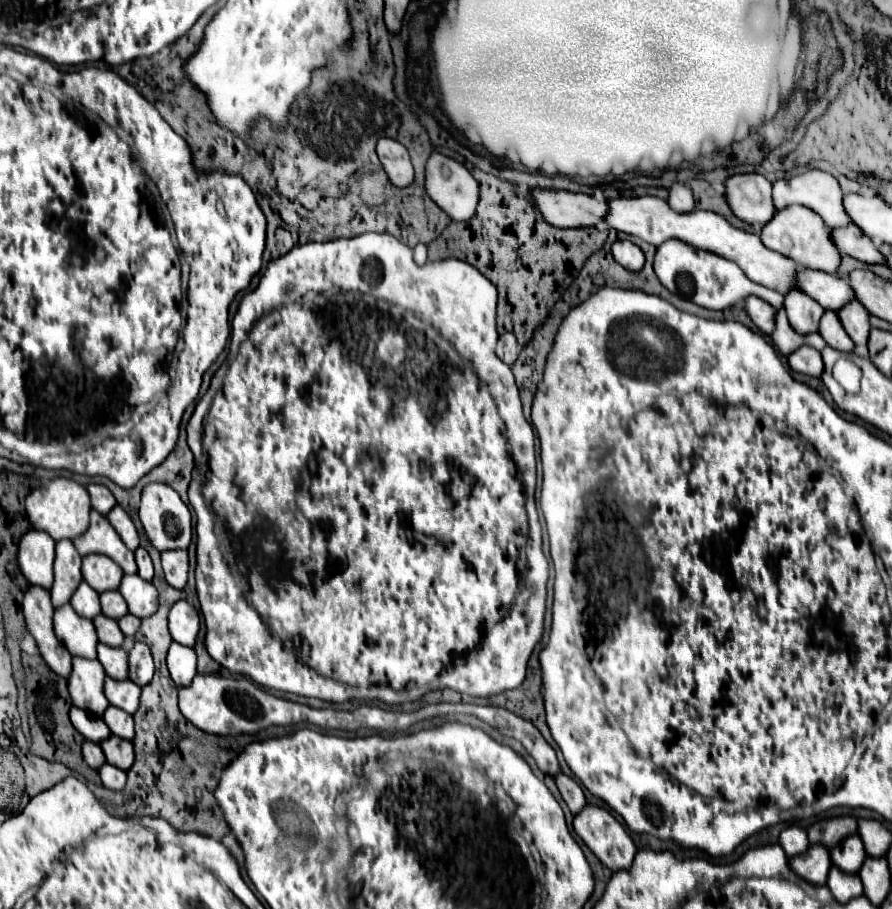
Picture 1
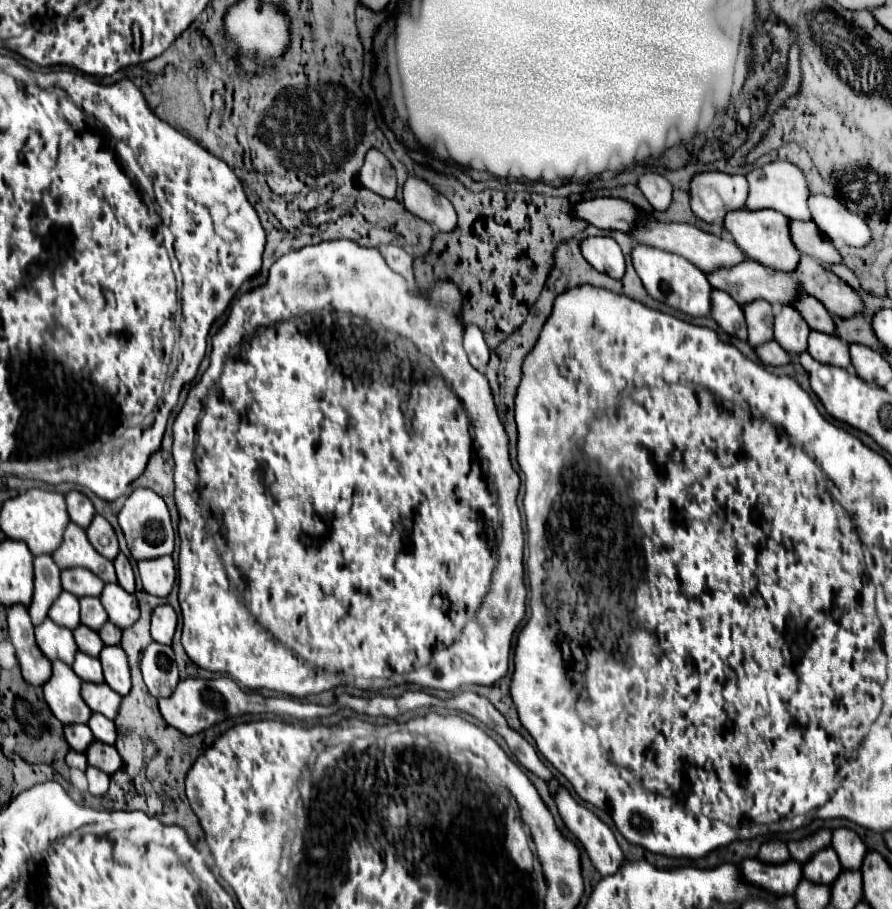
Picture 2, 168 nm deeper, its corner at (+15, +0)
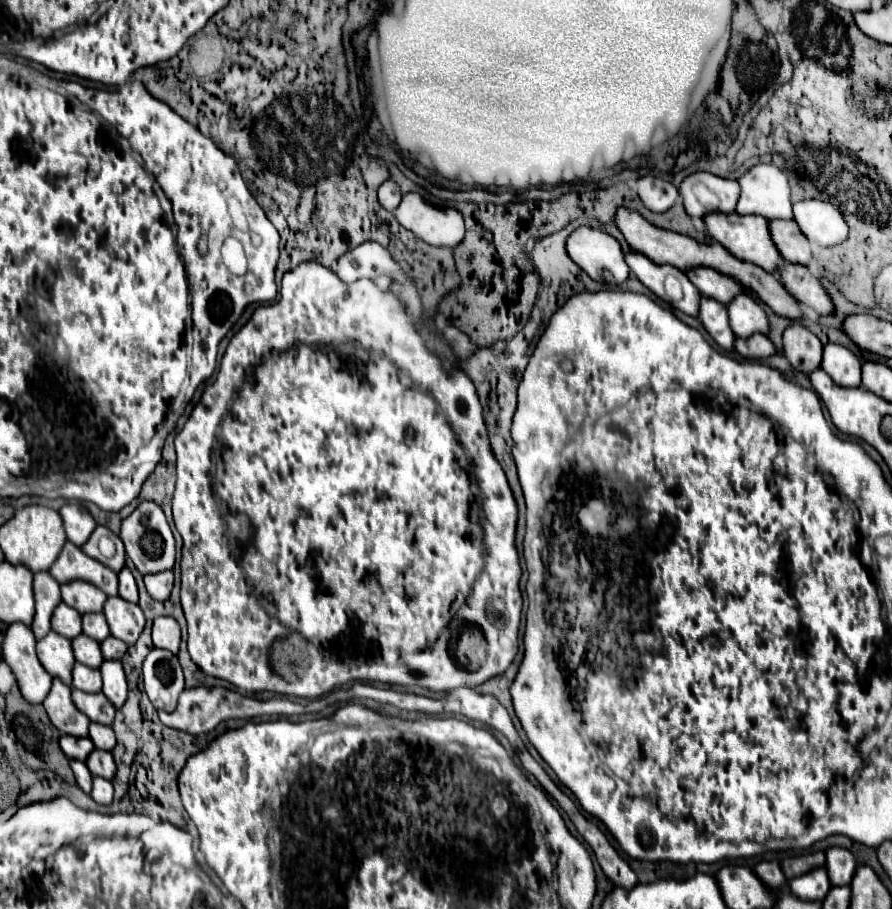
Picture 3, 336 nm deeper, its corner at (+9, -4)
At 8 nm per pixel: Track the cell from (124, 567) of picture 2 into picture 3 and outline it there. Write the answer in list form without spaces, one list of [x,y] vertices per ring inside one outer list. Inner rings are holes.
[[[124,566],[118,574],[120,578],[120,596],[128,602],[138,602],[138,588],[136,588],[136,582],[134,582],[134,576],[132,572]]]

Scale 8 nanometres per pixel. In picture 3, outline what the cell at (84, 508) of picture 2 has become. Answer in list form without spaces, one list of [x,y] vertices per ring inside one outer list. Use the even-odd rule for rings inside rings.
[[[78,504],[62,506],[60,514],[62,514],[62,520],[64,520],[64,530],[66,530],[68,540],[82,546],[96,528],[92,514]]]

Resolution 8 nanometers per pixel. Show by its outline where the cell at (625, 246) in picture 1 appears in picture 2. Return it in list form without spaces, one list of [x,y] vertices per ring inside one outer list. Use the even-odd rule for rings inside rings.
[[[592,236],[580,242],[580,252],[598,272],[604,272],[612,278],[624,276],[624,256],[620,246],[606,236]]]

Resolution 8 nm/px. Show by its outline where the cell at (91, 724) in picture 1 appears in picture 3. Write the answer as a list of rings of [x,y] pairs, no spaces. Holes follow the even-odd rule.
[[[60,736],[60,746],[62,746],[62,752],[68,756],[68,758],[74,758],[74,760],[86,760],[90,756],[90,752],[94,750],[94,744],[90,738],[76,738],[76,736]]]

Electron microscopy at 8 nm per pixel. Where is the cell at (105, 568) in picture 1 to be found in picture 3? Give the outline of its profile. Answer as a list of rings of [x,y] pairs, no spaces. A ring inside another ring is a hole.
[[[74,580],[70,584],[62,584],[62,600],[72,608],[76,608],[80,614],[86,614],[86,612],[100,612],[106,602],[106,594],[98,592],[94,584]]]

